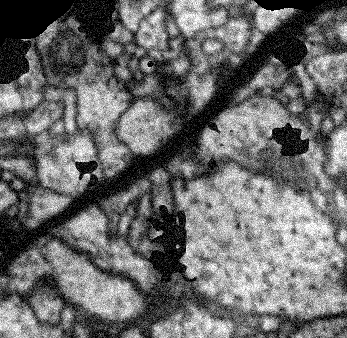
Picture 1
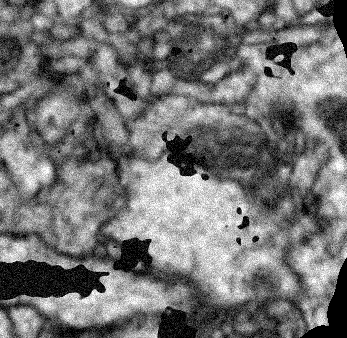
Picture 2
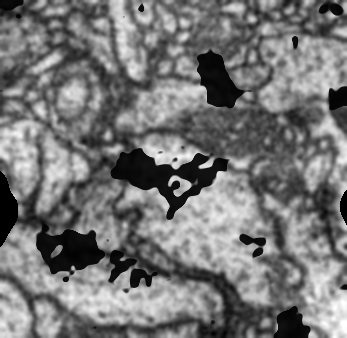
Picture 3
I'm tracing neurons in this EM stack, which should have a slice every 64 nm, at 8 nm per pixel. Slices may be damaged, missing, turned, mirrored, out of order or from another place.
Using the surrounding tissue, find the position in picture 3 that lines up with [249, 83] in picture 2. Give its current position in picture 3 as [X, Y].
[269, 74]

